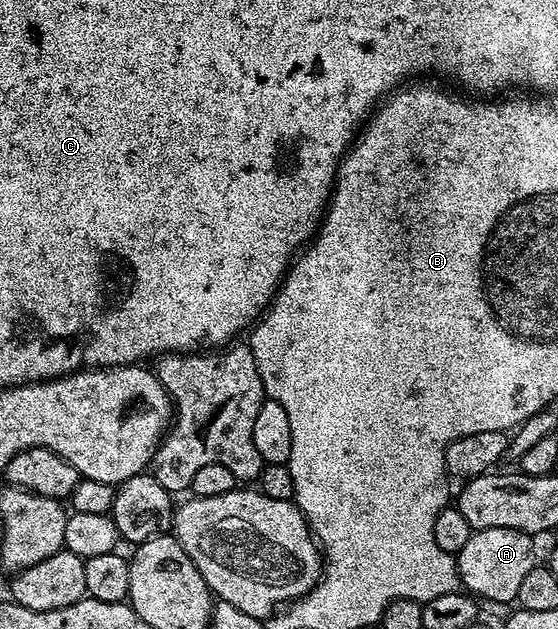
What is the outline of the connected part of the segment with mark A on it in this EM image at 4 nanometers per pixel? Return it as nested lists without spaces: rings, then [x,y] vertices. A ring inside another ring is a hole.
[[[479,528],[471,531],[464,550],[456,553],[460,584],[469,595],[482,602],[500,602],[509,605],[517,601],[524,574],[536,567],[534,560],[535,537],[520,530]]]

